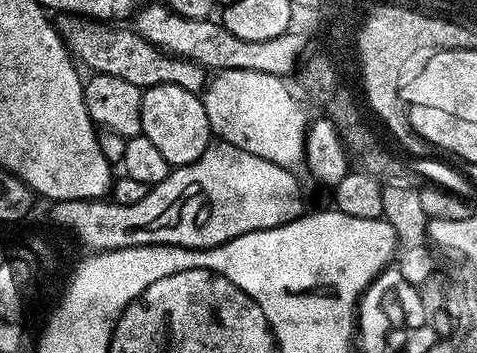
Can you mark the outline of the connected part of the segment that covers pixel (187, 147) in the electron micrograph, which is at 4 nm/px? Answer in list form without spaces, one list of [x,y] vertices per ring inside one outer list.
[[[161,84],[143,91],[141,135],[148,137],[152,146],[156,146],[172,166],[193,164],[212,144],[208,114],[201,99],[175,84]]]

